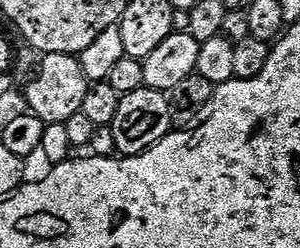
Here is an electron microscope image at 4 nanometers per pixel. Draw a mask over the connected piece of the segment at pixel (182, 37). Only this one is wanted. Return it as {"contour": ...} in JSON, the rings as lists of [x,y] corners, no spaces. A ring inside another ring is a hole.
{"contour":[[[174,31],[142,62],[146,88],[169,93],[172,125],[177,131],[192,128],[213,101],[216,86],[195,73],[200,50],[201,45],[187,31]]]}

